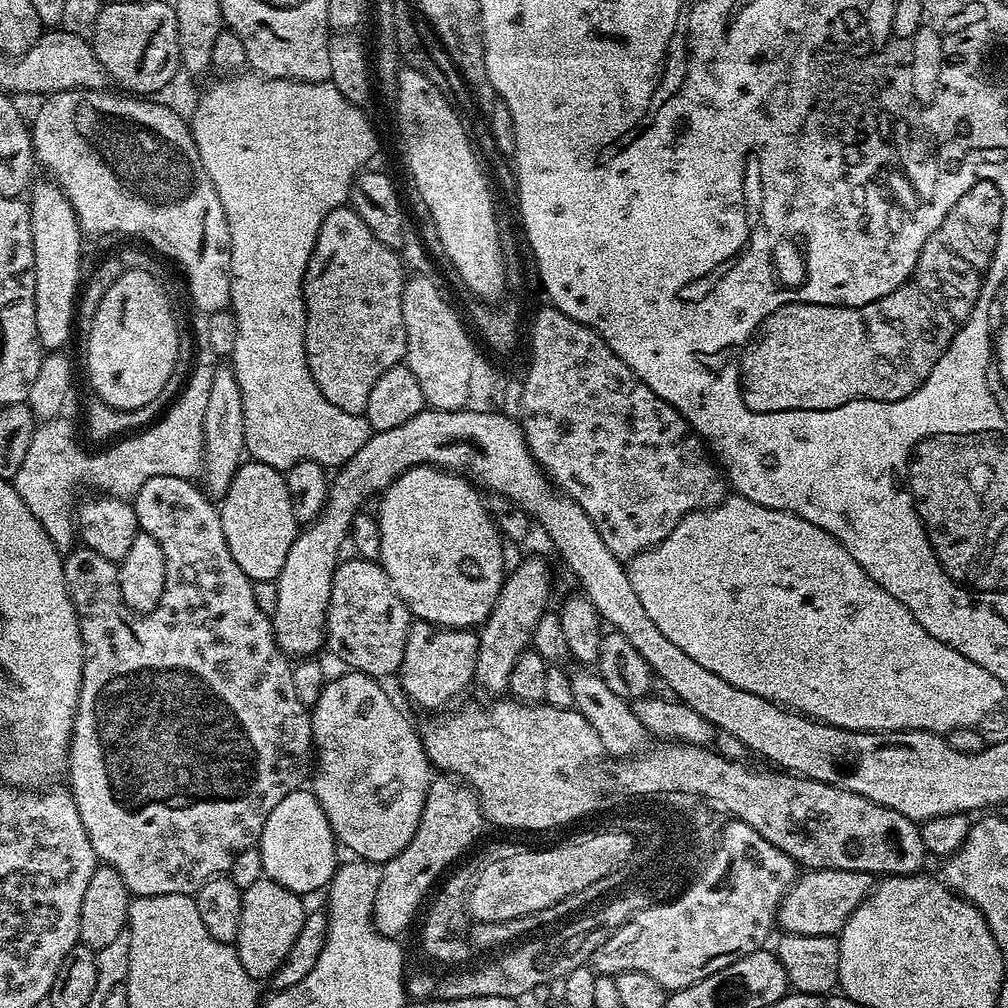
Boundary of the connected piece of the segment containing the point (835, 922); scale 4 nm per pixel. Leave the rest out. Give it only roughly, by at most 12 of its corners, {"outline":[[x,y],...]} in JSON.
{"outline":[[805,871],[779,927],[836,936],[873,887],[871,872]]}

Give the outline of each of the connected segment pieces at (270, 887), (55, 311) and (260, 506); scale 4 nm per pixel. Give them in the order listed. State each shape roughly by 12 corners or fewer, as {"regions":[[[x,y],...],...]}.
{"regions":[[[262,878],[243,889],[235,950],[270,978],[304,925],[297,893]],[[33,183],[36,333],[60,350],[74,329],[76,212],[63,188]],[[241,463],[218,511],[234,562],[275,581],[298,535],[285,473]]]}

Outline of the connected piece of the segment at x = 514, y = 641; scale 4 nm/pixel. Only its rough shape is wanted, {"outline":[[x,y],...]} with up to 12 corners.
{"outline":[[536,556],[505,575],[478,628],[474,677],[507,689],[549,607]]}

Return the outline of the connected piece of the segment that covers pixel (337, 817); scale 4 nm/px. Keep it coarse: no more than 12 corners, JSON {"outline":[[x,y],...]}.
{"outline":[[355,670],[310,710],[316,795],[353,857],[414,838],[434,769]]}

